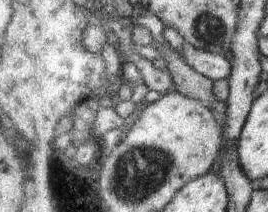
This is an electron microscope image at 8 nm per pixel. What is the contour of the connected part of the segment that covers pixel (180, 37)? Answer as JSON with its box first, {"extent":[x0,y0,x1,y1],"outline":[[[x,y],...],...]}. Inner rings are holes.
{"extent":[163,26,231,81],"outline":[[[165,26],[163,34],[172,48],[180,52],[185,57],[185,60],[188,60],[188,63],[203,76],[208,76],[214,81],[221,80],[221,78],[230,78],[231,62],[224,54],[196,47],[175,27]]]}

